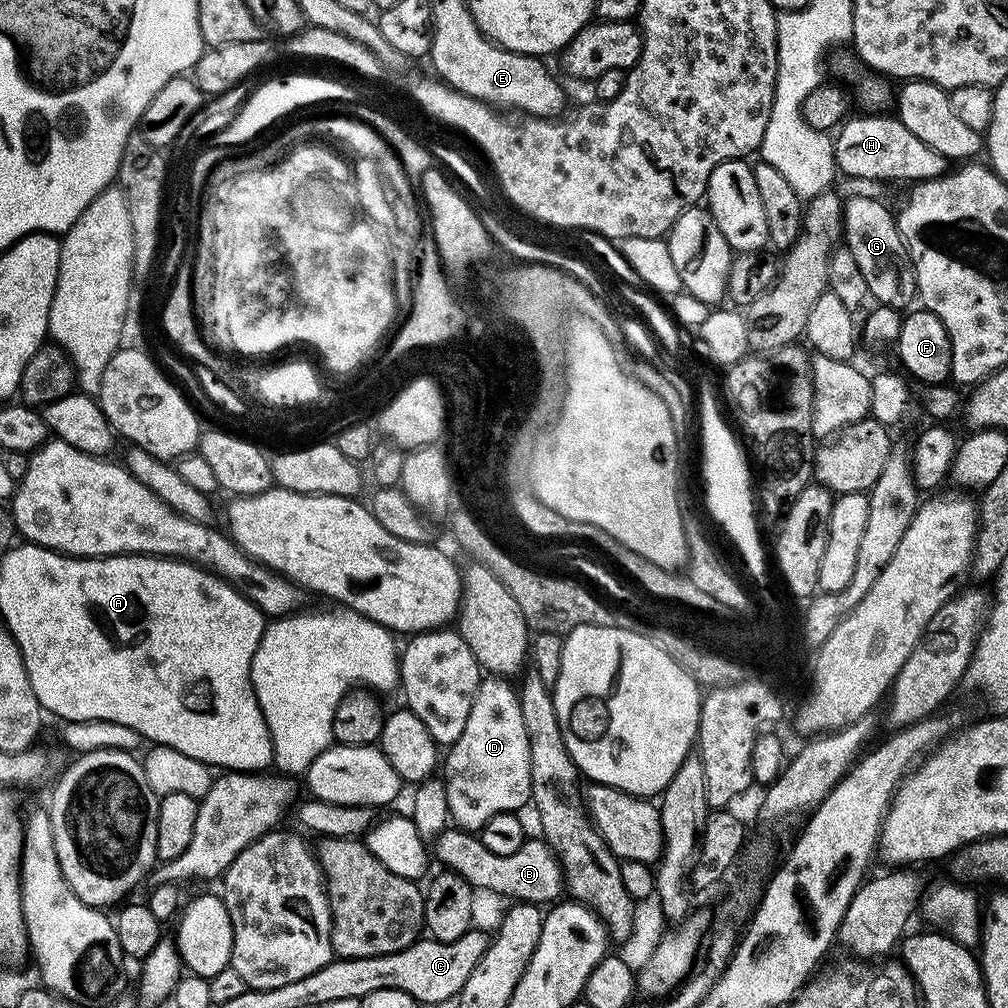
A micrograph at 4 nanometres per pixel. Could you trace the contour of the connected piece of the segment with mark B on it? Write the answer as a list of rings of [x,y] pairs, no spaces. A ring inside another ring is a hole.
[[[449,826],[444,829],[441,836],[436,837],[434,856],[444,863],[441,865],[445,869],[466,878],[466,882],[472,889],[482,887],[494,890],[495,893],[508,897],[512,902],[548,906],[559,901],[565,891],[564,870],[543,839],[535,839],[525,839],[524,844],[518,846],[518,850],[514,850],[514,854],[494,854],[486,850],[486,846],[475,831]]]

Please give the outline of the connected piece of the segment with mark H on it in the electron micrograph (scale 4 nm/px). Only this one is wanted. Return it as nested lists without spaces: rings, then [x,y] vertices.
[[[895,115],[856,116],[845,119],[834,136],[836,167],[856,180],[936,180],[949,171],[950,161],[930,150]]]

